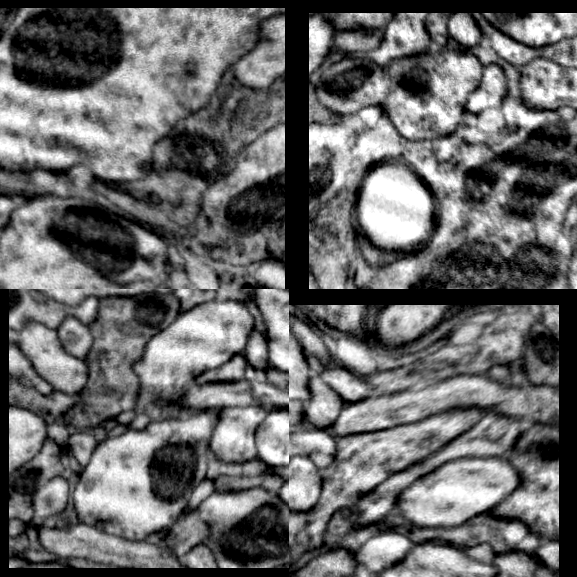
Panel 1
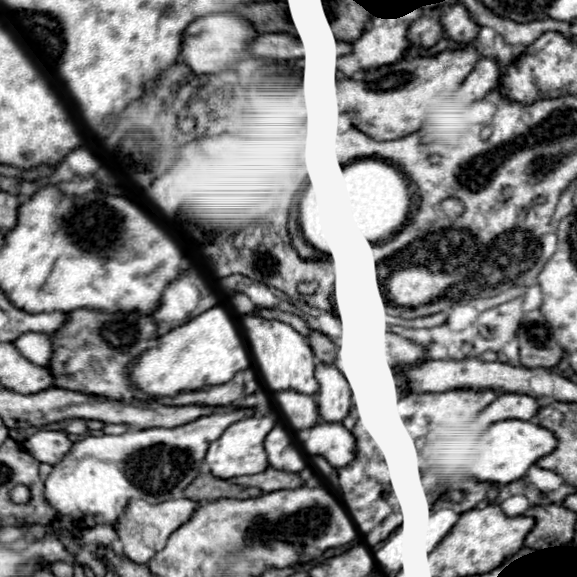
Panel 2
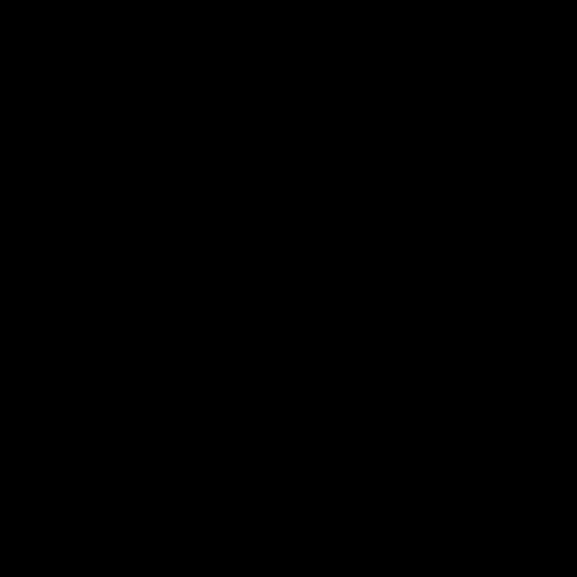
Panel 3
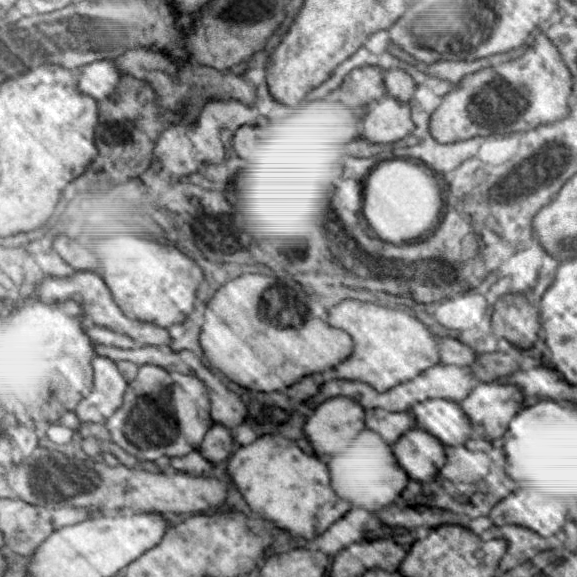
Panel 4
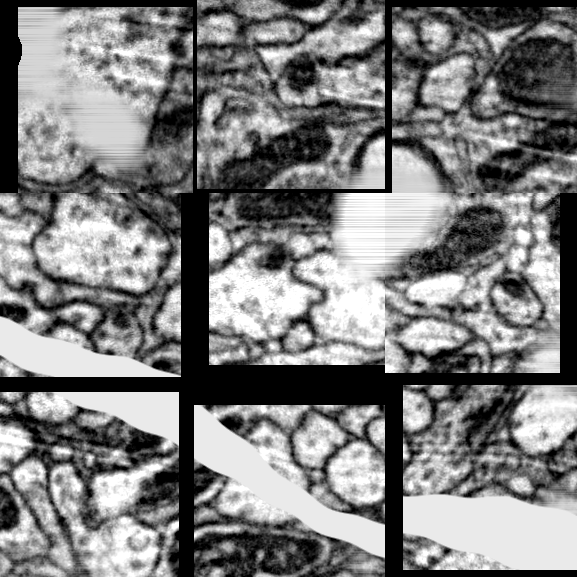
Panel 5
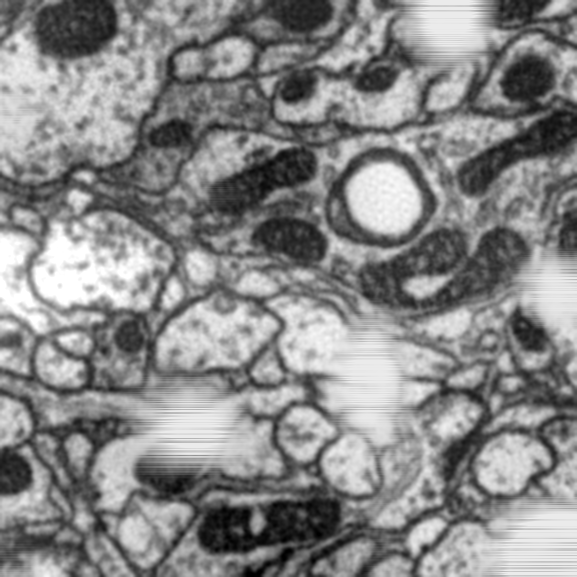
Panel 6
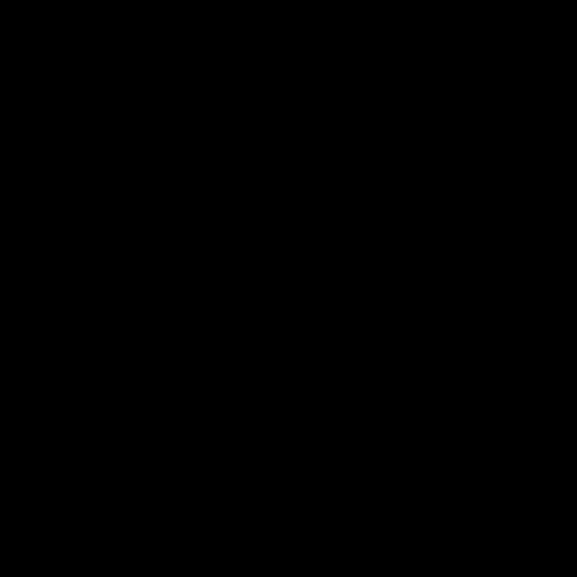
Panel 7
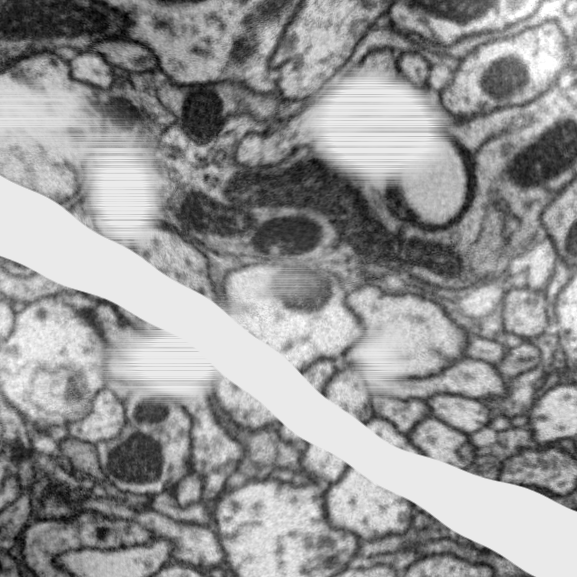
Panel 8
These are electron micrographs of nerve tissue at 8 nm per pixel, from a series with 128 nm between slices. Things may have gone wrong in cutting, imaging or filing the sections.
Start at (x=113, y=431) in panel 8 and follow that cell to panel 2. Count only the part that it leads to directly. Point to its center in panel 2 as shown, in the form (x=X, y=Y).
(x=11, y=369)

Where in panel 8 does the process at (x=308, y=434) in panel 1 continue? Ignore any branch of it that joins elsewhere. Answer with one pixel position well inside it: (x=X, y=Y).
(x=447, y=448)

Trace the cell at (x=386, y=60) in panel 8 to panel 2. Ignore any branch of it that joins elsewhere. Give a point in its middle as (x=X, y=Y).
(x=427, y=32)

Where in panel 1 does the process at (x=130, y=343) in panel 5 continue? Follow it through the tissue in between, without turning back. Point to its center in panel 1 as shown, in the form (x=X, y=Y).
(x=125, y=326)

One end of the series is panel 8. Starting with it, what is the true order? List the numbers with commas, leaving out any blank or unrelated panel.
8, 4, 5, 6, 2, 1

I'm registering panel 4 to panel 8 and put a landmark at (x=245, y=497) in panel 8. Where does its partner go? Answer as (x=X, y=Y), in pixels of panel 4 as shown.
(x=266, y=453)

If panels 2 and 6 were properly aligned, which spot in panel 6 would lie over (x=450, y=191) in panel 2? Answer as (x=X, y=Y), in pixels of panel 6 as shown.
(x=448, y=190)

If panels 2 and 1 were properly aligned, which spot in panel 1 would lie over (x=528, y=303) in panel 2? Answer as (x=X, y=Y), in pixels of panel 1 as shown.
(x=526, y=312)

